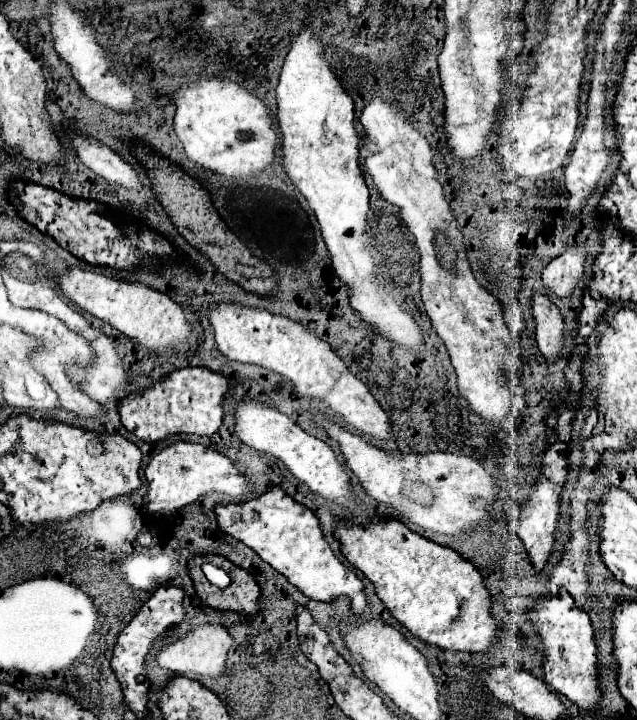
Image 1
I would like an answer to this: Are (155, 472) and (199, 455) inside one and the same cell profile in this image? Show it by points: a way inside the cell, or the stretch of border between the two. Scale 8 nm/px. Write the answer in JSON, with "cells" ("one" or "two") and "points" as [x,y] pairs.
{"cells":"one","points":[[158,477],[175,464]]}

